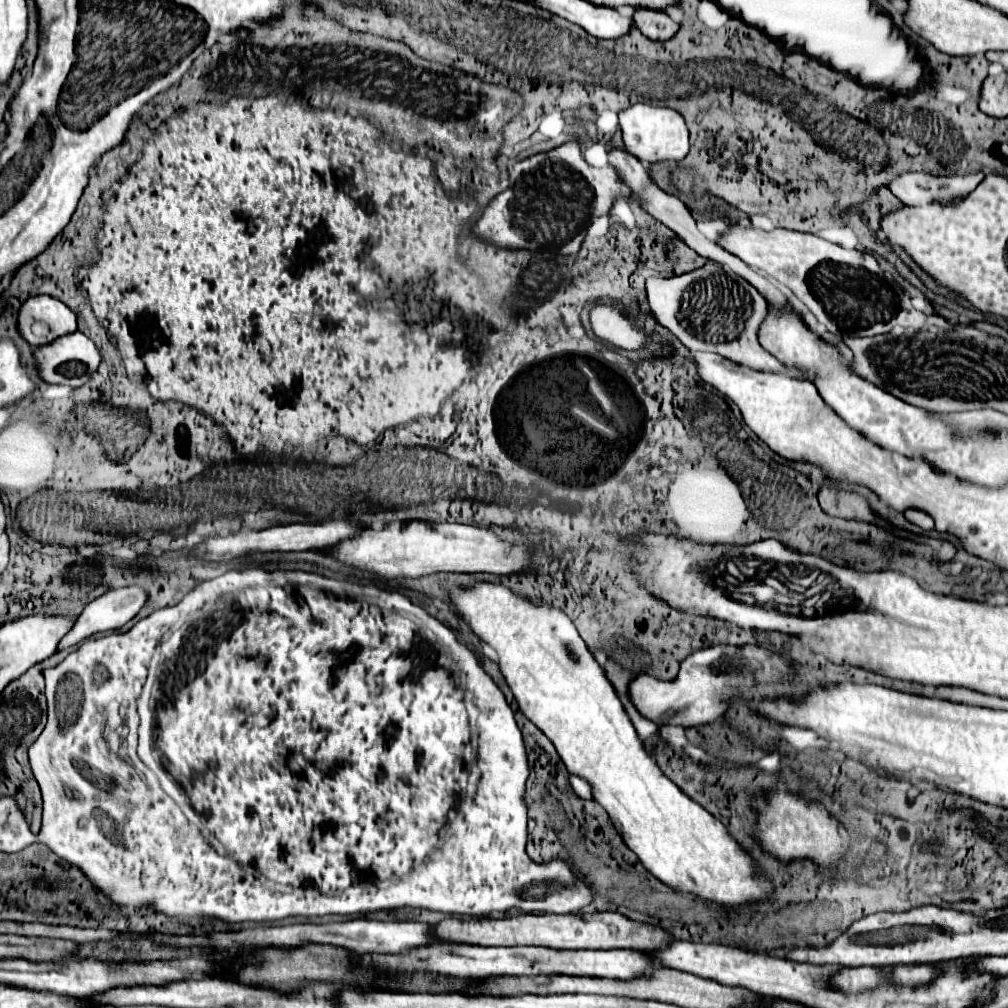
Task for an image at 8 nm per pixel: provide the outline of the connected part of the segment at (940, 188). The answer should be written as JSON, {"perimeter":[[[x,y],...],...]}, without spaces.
{"perimeter":[[[902,173],[900,177],[888,183],[888,189],[904,205],[916,205],[918,195],[924,201],[934,199],[943,205],[949,205],[952,201],[965,197],[968,191],[976,189],[982,179],[984,173],[950,175],[950,177],[938,177],[932,173]]]}

